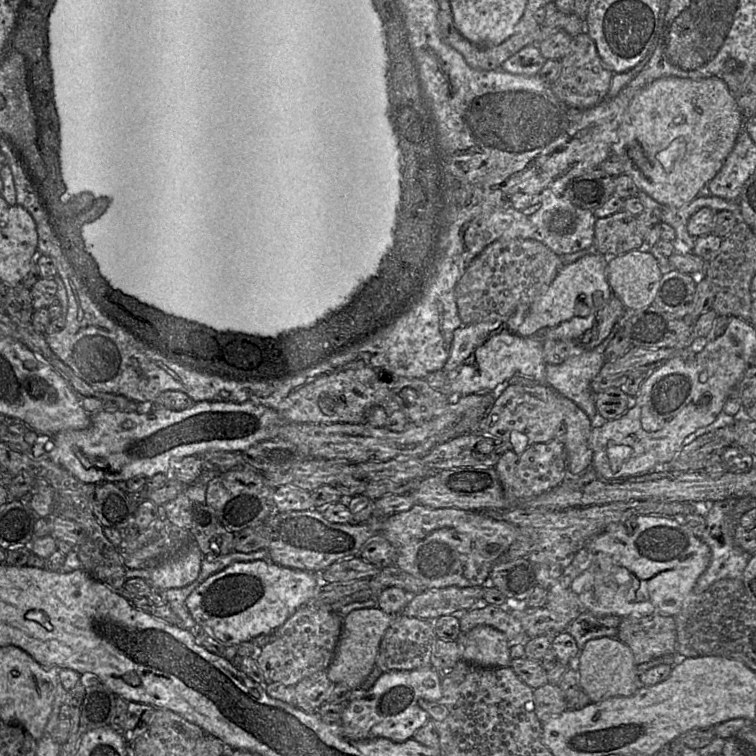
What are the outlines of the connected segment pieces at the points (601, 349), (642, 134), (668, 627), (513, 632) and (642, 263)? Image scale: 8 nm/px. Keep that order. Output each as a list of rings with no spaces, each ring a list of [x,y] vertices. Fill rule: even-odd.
[[[619,321],[615,324],[609,336],[594,349],[587,350],[577,344],[576,353],[571,355],[566,361],[561,364],[547,364],[546,366],[544,383],[550,386],[560,396],[576,403],[592,421],[604,419],[596,409],[595,394],[592,392],[591,383],[606,363],[605,351],[618,331]]]
[[[719,76],[697,80],[678,77],[664,77],[652,82],[632,99],[618,129],[617,141],[612,145],[612,154],[615,154],[620,159],[624,166],[625,174],[632,178],[641,191],[647,193],[661,204],[672,208],[680,208],[698,197],[701,189],[708,186],[708,183],[721,170],[724,162],[735,145],[738,134],[743,129],[743,123],[744,118],[737,106],[736,97],[730,92],[727,84]]]
[[[643,615],[620,618],[617,638],[630,648],[637,665],[664,655],[676,655],[674,617]]]
[[[486,605],[459,615],[460,628],[468,633],[477,626],[490,626],[502,632],[510,646],[523,644],[530,639],[524,632],[519,619],[520,613],[507,612],[493,605]]]
[[[636,249],[623,255],[609,257],[606,278],[613,295],[618,297],[629,311],[639,311],[653,305],[663,272],[649,249]]]

